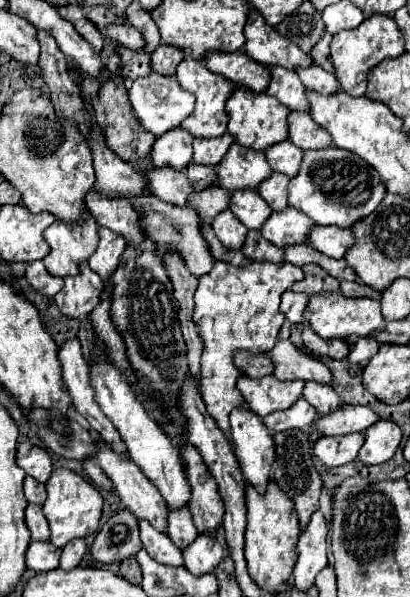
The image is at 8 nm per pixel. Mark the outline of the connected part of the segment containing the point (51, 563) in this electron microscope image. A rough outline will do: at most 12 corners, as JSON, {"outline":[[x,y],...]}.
{"outline":[[31,541],[25,563],[33,571],[59,567],[61,549]]}

